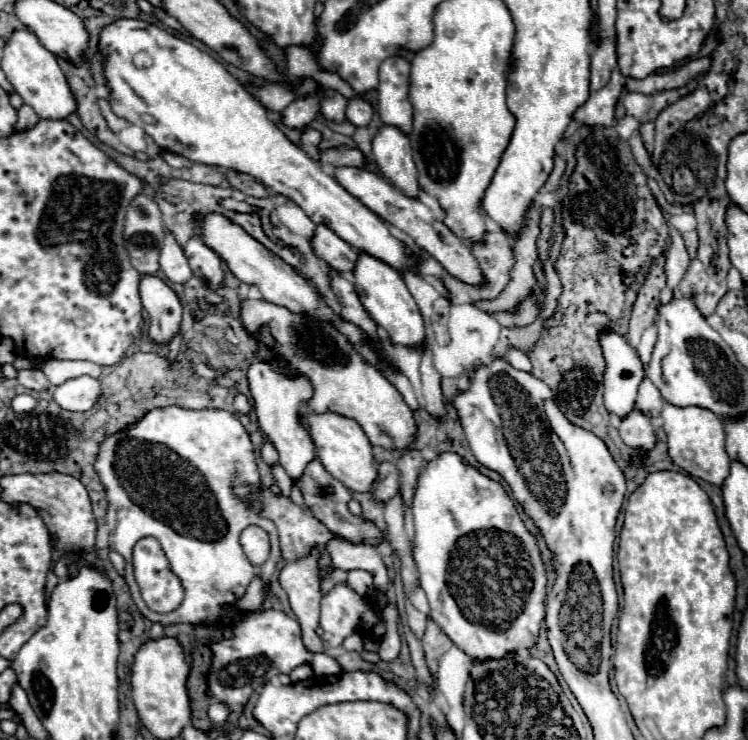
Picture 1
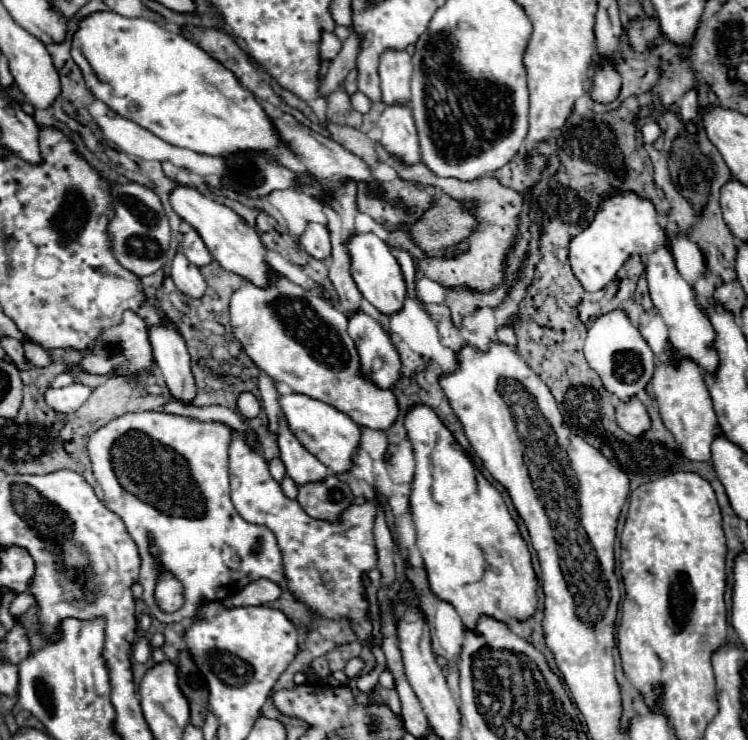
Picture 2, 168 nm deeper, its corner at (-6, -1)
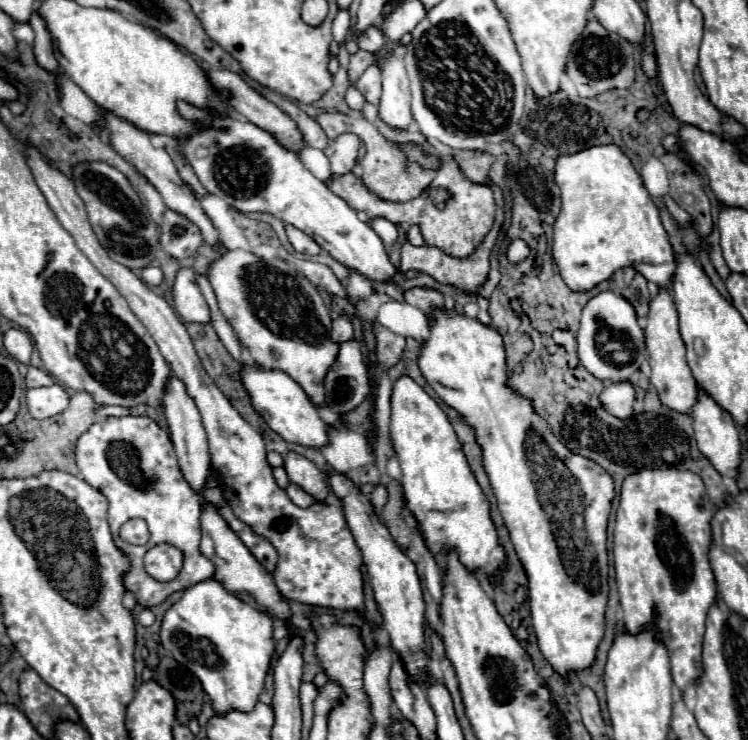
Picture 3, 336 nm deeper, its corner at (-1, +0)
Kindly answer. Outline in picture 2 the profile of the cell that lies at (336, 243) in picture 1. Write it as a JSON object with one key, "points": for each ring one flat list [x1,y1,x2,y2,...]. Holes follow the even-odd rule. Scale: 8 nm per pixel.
{"points":[[309,224,303,236,299,238,299,244,317,260,325,260,331,256,331,242,329,242,329,230,325,224]]}

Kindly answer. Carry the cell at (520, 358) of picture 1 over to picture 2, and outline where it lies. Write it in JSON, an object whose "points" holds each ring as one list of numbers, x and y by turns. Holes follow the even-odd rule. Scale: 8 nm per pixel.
{"points":[[501,328,497,334,495,334,495,340,501,342,501,344,507,344,511,348,517,348,517,338,515,338,515,332,511,328]]}

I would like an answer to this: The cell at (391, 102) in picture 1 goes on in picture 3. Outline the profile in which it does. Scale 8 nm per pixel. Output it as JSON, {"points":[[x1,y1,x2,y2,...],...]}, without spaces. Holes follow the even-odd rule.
{"points":[[370,25,357,40,358,45,360,45,360,49,364,49,364,51,380,51,380,49,384,49,384,51,390,51,392,49,392,41,386,41,384,39,384,35,382,35,382,31,380,29,376,29,376,25]]}

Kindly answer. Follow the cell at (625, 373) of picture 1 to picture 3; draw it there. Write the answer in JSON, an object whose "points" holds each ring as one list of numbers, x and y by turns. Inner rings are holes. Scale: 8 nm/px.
{"points":[[614,291,594,295,582,309,578,331,578,357,582,365,598,379,626,381,636,373,646,357,644,331,636,321,636,311,628,299]]}

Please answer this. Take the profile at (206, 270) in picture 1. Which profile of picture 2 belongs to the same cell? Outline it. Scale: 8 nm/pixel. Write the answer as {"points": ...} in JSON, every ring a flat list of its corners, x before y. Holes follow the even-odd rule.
{"points":[[189,230,189,232,183,234,181,250,183,250,183,254,189,258,189,262,193,266,205,266,205,264,209,264,213,260,207,246,203,244,203,240,199,238,199,234,195,230]]}

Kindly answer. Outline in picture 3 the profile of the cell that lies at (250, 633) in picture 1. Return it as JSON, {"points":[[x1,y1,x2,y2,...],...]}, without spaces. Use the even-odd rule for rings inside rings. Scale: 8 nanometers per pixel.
{"points":[[208,579,188,587,182,597,164,613,162,627,160,627,160,641,172,657,188,667,202,683,204,691,210,695,216,713,226,713,226,709,254,709,258,695,264,689,264,677,270,667,270,659,274,653,274,639,272,639,272,621,266,613,258,611,256,607,244,603,234,593,222,589,218,581]]}

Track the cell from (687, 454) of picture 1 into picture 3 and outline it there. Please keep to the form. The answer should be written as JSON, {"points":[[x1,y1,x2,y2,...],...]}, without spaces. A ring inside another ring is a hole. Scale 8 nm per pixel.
{"points":[[658,287,654,299,650,301,650,311,648,311,648,325,644,329,646,333,646,349,650,355,650,383,658,391,660,401,668,407,672,407,678,413,690,413,694,401,696,401,696,381,690,373,690,367,686,363,686,349,684,341,678,333,678,313,674,309,672,295,666,287]]}

